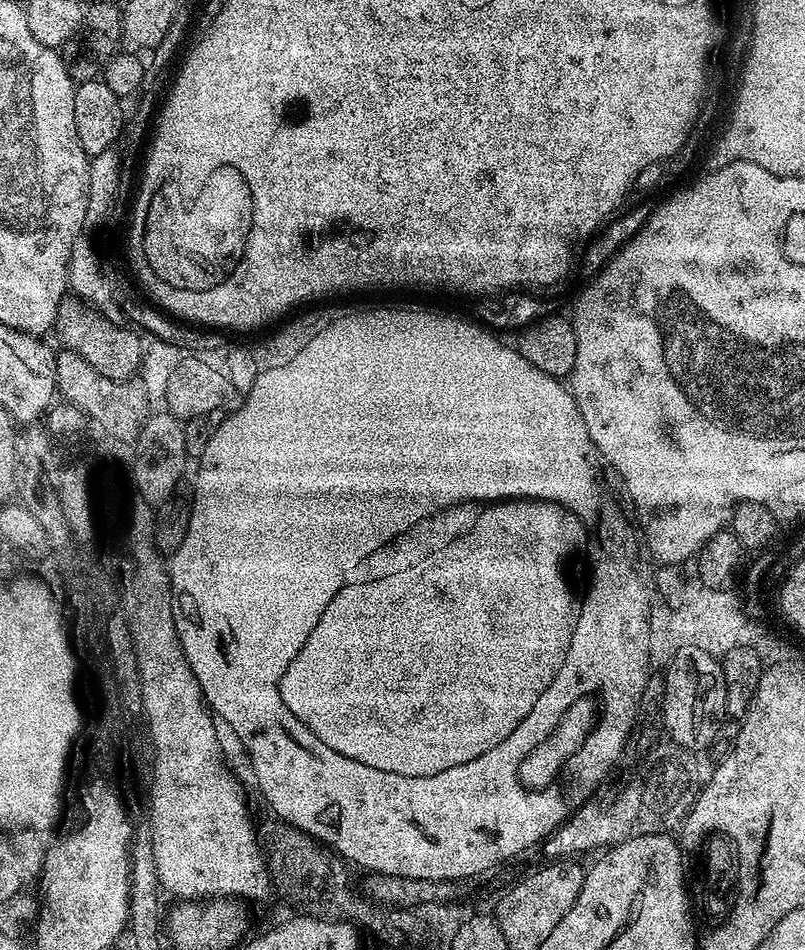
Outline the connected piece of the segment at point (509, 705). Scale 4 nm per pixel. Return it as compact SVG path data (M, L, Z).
M505 500L492 502L484 507L477 506L475 503L456 505L428 520L418 522L411 530L403 532L397 540L392 541L385 548L380 548L374 554L370 554L370 558L364 560L360 571L349 580L346 586L342 586L342 590L338 590L338 594L334 594L334 602L330 602L330 606L326 606L326 614L322 614L318 626L314 626L314 630L310 633L310 638L306 638L306 646L302 646L302 650L298 650L298 658L294 658L294 662L290 662L286 674L282 674L280 679L282 702L286 702L290 714L294 714L294 718L298 718L298 722L302 722L315 736L322 738L322 742L326 742L326 746L330 746L330 750L338 750L338 754L346 754L346 758L354 758L354 762L362 762L362 766L371 766L374 770L386 770L386 774L402 774L406 778L426 778L430 774L442 774L446 761L449 759L449 757L447 758L448 720L455 718L456 708L460 708L460 728L464 732L484 732L487 728L498 727L503 720L522 721L530 710L534 710L534 702L538 702L542 690L552 679L553 670L560 668L562 662L566 662L566 650L570 650L570 642L574 638L574 626L578 615L578 596L572 593L572 584L568 581L568 559L575 554L576 547L579 544L581 547L585 540L584 523L580 521L578 514L566 510L560 504L551 504L545 500Z

